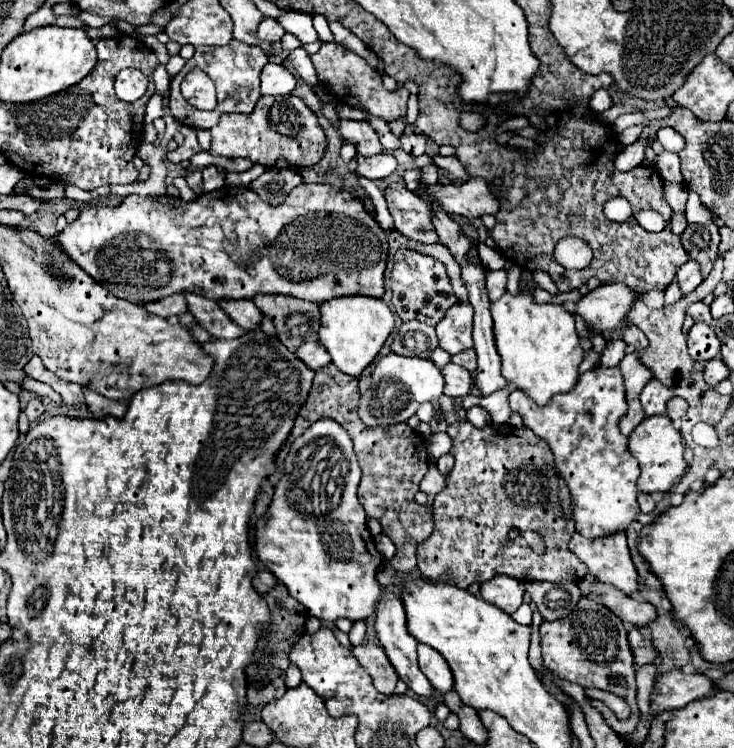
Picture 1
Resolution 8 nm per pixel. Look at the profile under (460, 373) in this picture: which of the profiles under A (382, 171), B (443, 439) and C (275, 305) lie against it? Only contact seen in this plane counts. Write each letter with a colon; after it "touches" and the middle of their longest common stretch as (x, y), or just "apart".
A: apart
B: apart
C: apart

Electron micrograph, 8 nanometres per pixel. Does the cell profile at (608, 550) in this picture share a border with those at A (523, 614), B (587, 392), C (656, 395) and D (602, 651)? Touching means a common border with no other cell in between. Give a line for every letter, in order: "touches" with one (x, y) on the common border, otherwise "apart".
A: apart
B: touches (600, 537)
C: apart
D: apart

